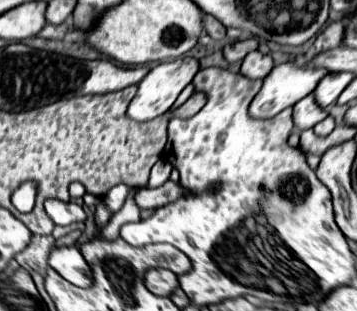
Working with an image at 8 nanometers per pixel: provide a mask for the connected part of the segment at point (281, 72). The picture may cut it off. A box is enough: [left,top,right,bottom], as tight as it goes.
[249,61,327,119]

